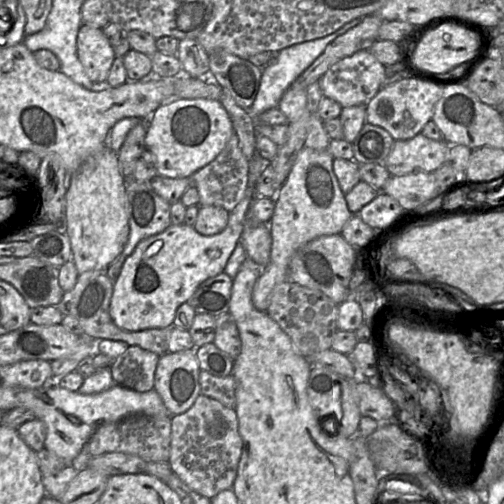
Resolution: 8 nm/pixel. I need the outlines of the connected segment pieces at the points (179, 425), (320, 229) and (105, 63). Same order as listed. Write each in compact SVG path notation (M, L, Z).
M200 394L186 412L171 418L168 462L172 471L190 489L209 499L223 490L232 489L243 447L235 409Z
M303 147L292 169L274 198L274 214L269 222L272 236L270 262L256 281L252 302L259 311L267 311L272 290L288 279L288 267L296 251L315 238L341 234L353 214L348 209L345 194L333 171L334 157L327 150Z
M81 25L77 35L77 55L89 79L96 84L106 84L116 56L102 29Z

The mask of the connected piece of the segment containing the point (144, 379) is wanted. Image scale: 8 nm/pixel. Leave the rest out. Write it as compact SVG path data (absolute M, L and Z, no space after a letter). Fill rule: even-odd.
M129 346L110 367L114 381L137 392L154 389L157 364L161 355L140 346Z

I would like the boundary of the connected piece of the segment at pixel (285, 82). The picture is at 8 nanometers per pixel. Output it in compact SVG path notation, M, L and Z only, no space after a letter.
M356 18L350 22L347 22L337 31L327 36L292 45L280 50L274 55L273 60L262 68L262 78L256 99L251 108L247 109L249 111L249 115L254 121L254 129L257 123L257 117L267 110L278 107L279 101L284 92L316 60L325 48L338 36L358 25L361 19L362 18Z

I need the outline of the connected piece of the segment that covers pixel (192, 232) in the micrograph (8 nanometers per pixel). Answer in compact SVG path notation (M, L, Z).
M248 173L248 187L247 187L247 190L246 190L246 194L245 194L244 198L240 201L240 203L230 212L228 224L222 232L220 232L218 234L215 234L215 235L212 235L212 236L203 236L200 233L198 233L194 227L188 226L185 223L180 224L180 225L171 224L163 232L161 232L157 235L148 237L148 238L142 240L141 242L139 242L137 247L135 248L134 252L126 259L126 261L125 261L125 263L122 267L122 270L120 272L119 277L114 282L113 294L112 294L112 297L111 297L110 307L109 307L109 313L110 313L110 316L111 316L112 320L114 321L114 323L120 329L125 330L125 331L131 331L131 332L141 331L141 330L146 330L146 329L151 329L151 328L174 327L173 323L174 323L174 318L175 318L175 315L176 315L177 308L181 304L190 300L190 298L193 296L193 294L195 293L197 288L204 281L206 281L207 279L209 279L211 277L214 277L214 276L224 272L224 269L226 267L226 264L227 264L231 254L233 253L237 243L240 241L240 237L241 237L242 232L243 232L245 221L247 219L247 212L249 210L249 207L250 207L251 203L257 197L260 197L260 196L255 195L254 188L249 187L249 173Z

